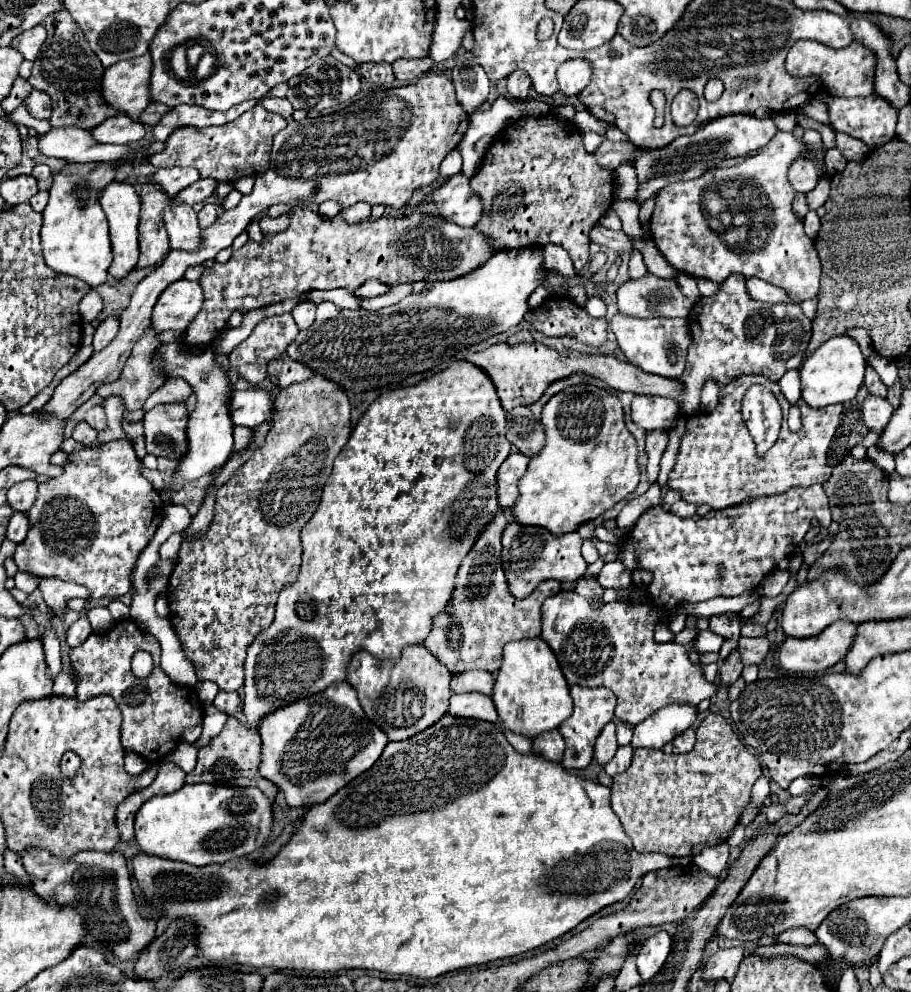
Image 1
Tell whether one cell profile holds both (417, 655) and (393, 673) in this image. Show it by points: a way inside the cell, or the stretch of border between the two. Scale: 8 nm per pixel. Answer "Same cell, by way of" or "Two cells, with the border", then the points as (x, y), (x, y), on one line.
Same cell, by way of (404, 664)

